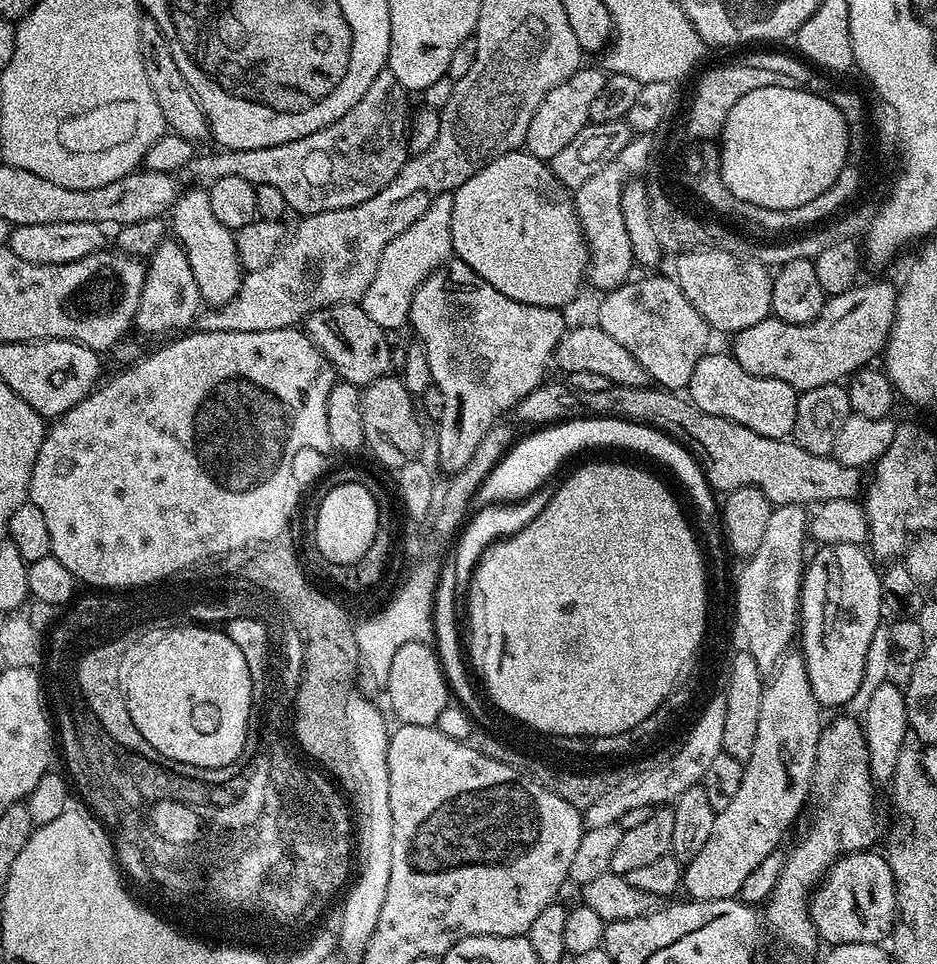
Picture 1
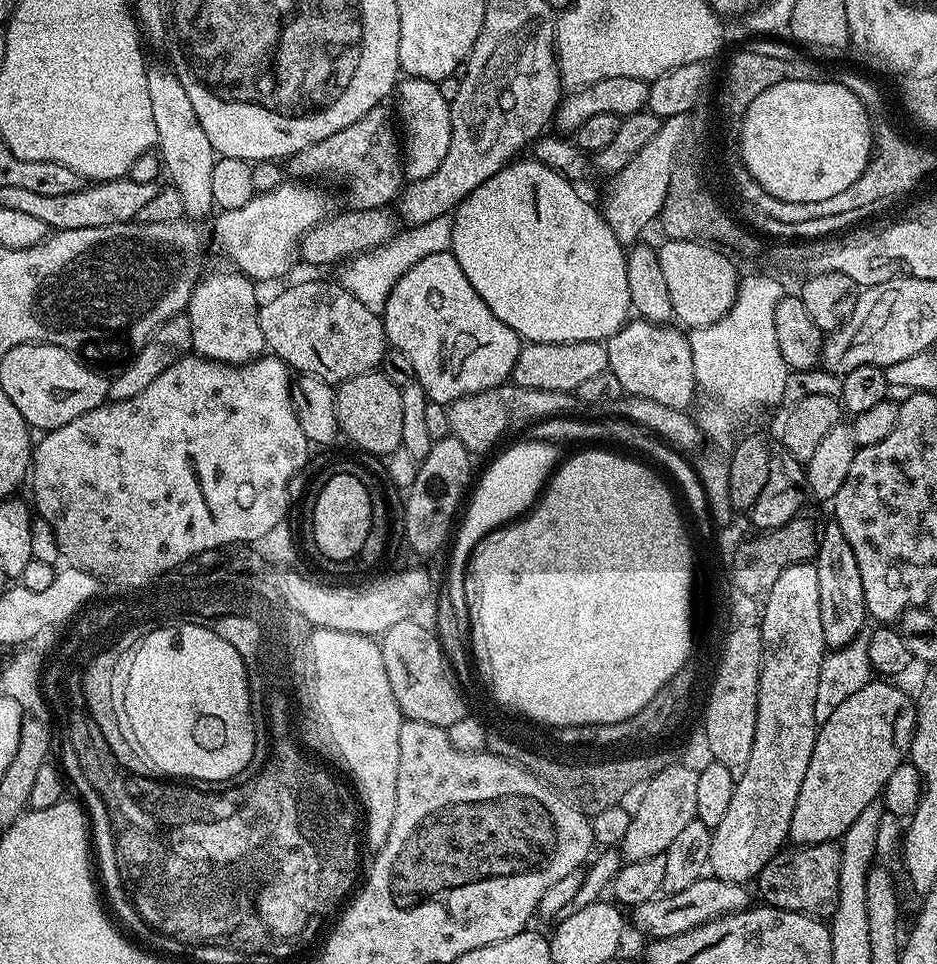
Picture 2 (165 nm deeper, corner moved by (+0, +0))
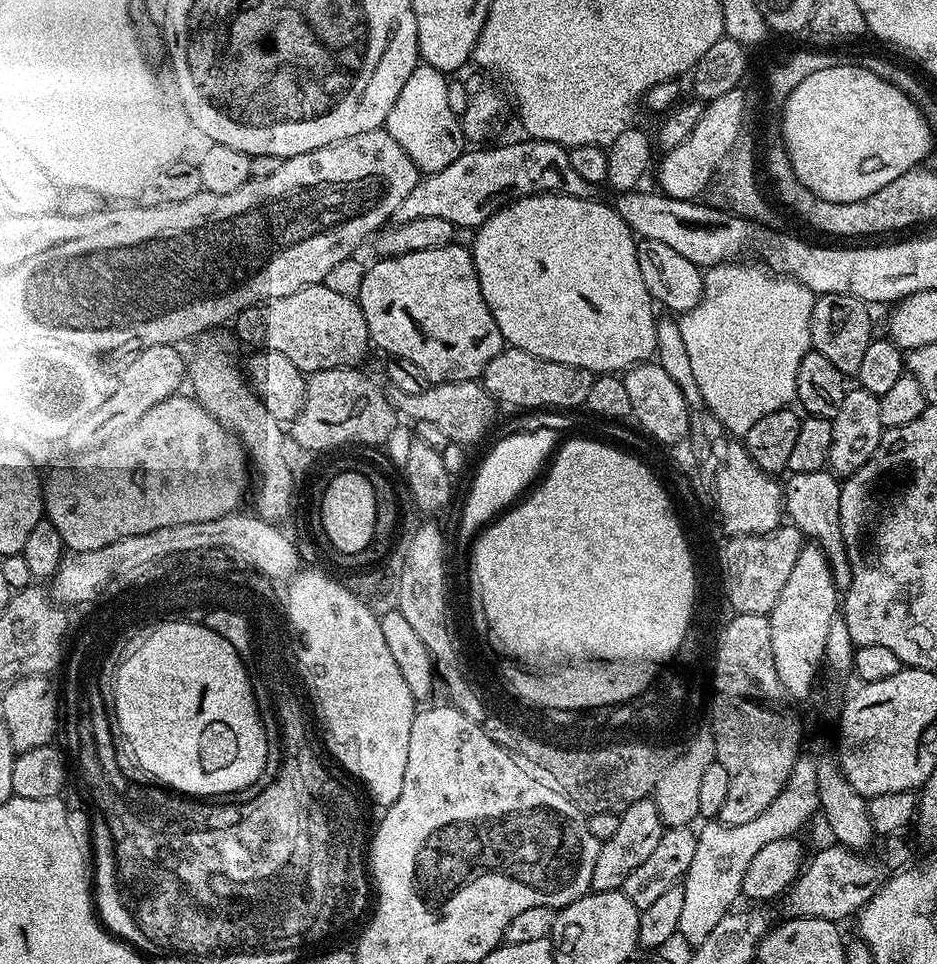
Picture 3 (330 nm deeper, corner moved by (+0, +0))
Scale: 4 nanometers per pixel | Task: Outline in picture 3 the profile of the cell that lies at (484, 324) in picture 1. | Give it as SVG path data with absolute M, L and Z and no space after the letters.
M453 242L444 248L377 259L377 264L365 271L358 293L360 309L368 326L369 341L388 352L389 357L410 358L410 362L415 362L432 384L483 377L486 366L506 347L505 338L484 300L480 277L473 274L471 251L467 247L459 248L458 245Z

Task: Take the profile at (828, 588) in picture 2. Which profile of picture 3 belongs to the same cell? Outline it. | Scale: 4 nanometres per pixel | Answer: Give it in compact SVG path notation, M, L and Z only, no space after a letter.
M831 471L797 472L786 484L786 516L805 537L823 546L834 569L837 585L847 586L852 582L852 569L844 546L844 535L840 529L840 491L842 484Z

